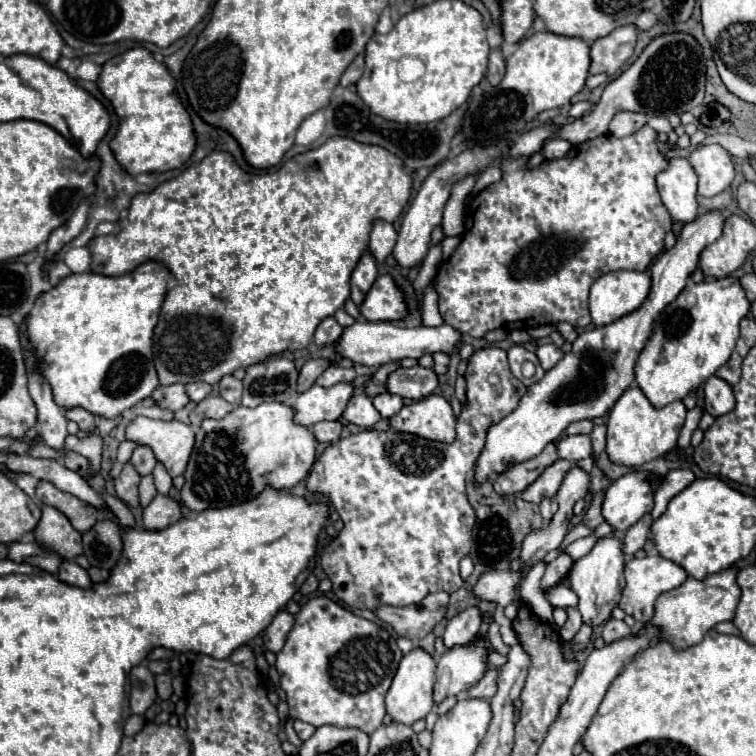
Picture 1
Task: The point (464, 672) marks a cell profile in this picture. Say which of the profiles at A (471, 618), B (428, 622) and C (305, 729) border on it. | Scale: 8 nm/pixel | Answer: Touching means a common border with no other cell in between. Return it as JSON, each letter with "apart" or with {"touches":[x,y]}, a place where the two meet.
{"A":{"touches":[462,646]},"B":"apart","C":"apart"}

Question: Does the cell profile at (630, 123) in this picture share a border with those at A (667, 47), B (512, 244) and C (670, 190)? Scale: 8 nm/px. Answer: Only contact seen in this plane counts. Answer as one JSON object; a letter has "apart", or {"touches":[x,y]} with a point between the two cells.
{"A":{"touches":[626,111]},"B":{"touches":[626,135]},"C":"apart"}

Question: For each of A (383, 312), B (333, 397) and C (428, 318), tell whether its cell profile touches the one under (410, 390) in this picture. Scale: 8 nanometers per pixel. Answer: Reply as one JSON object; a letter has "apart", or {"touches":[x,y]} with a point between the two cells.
{"A":"apart","B":"apart","C":"apart"}

